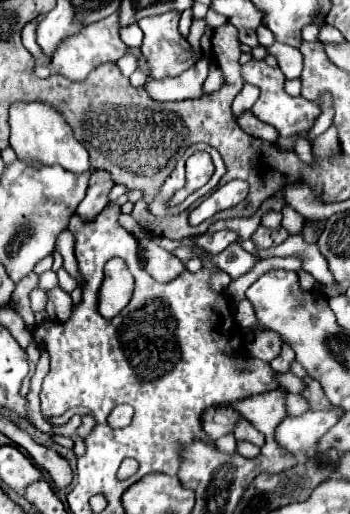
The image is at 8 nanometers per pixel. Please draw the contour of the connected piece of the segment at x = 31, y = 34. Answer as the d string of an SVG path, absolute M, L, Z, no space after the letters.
M37 17L35 21L31 21L31 23L27 23L27 25L23 27L23 47L35 57L37 63L51 65L51 57L43 57L37 41L35 41L35 27L37 27L37 21L39 21L39 19L41 19L41 17Z

